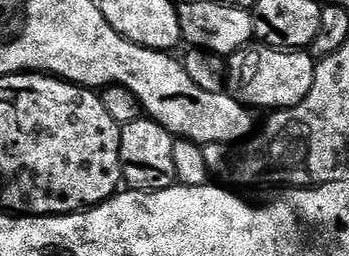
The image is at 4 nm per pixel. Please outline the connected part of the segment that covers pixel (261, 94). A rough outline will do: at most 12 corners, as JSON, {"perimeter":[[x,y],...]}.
{"perimeter":[[250,44],[228,55],[227,93],[286,110],[311,92],[305,50]]}

